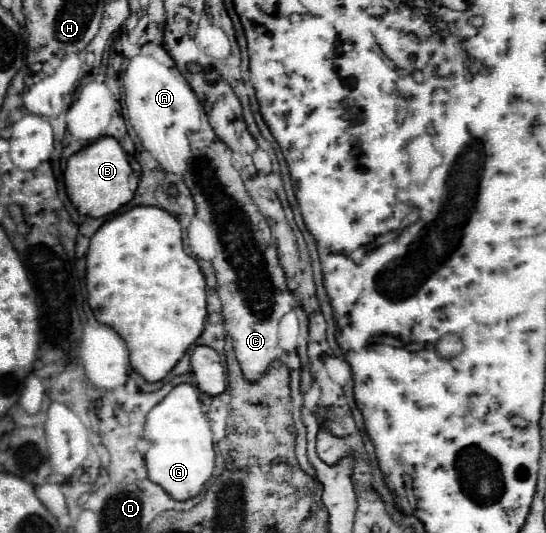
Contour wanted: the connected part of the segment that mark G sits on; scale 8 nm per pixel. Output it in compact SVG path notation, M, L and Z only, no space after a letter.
M177 384L147 414L143 438L151 442L151 448L145 454L147 474L151 482L157 482L175 500L193 498L203 490L205 482L213 474L215 450L209 420L201 408L199 394L191 384Z

